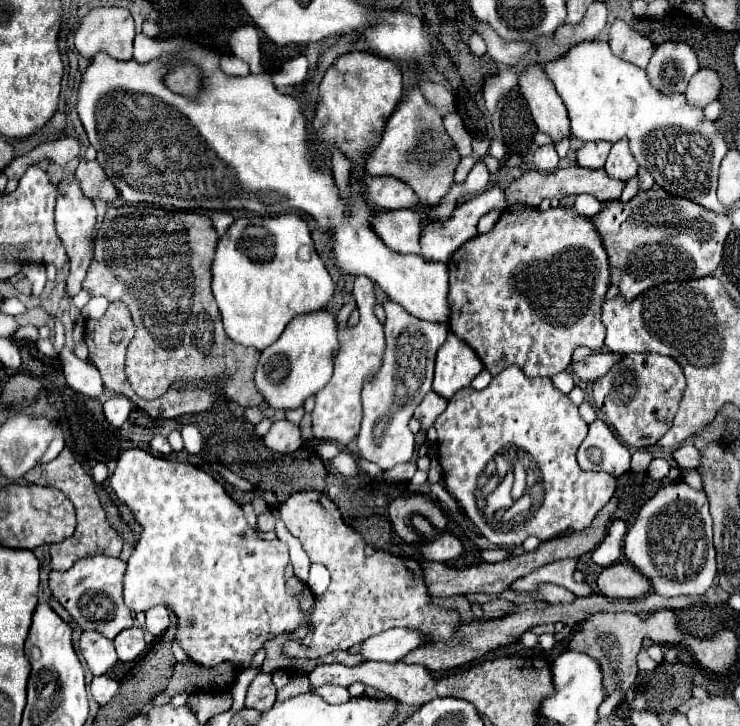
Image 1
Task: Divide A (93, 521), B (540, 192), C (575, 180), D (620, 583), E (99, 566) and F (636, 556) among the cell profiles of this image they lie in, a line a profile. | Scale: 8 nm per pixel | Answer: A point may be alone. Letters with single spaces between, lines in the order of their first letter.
A
B C
D
E
F

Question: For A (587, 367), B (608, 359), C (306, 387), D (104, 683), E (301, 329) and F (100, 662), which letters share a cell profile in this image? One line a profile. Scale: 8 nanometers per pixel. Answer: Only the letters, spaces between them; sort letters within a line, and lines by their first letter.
A B
C E
D
F

